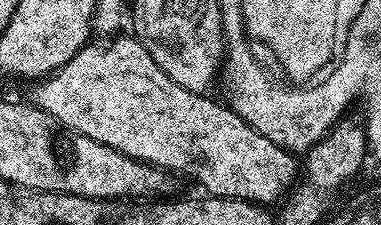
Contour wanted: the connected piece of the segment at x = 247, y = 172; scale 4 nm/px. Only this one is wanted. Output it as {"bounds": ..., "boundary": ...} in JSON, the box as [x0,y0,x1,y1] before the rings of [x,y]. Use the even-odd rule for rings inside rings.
{"bounds":[31,36,299,204],"boundary":[[[113,36],[82,46],[74,58],[67,60],[67,64],[34,85],[37,87],[31,97],[32,105],[59,120],[61,126],[91,136],[91,140],[99,140],[99,144],[107,144],[107,148],[115,148],[171,174],[190,174],[205,189],[202,191],[206,195],[242,198],[244,202],[258,204],[280,203],[288,195],[299,178],[299,162],[293,159],[296,157],[290,151],[255,132],[255,128],[251,128],[251,124],[247,124],[247,120],[240,118],[224,101],[216,102],[205,94],[179,88],[179,84],[175,84],[175,80],[171,80],[155,60],[151,60],[151,52],[143,48],[138,38],[121,37]]]}

